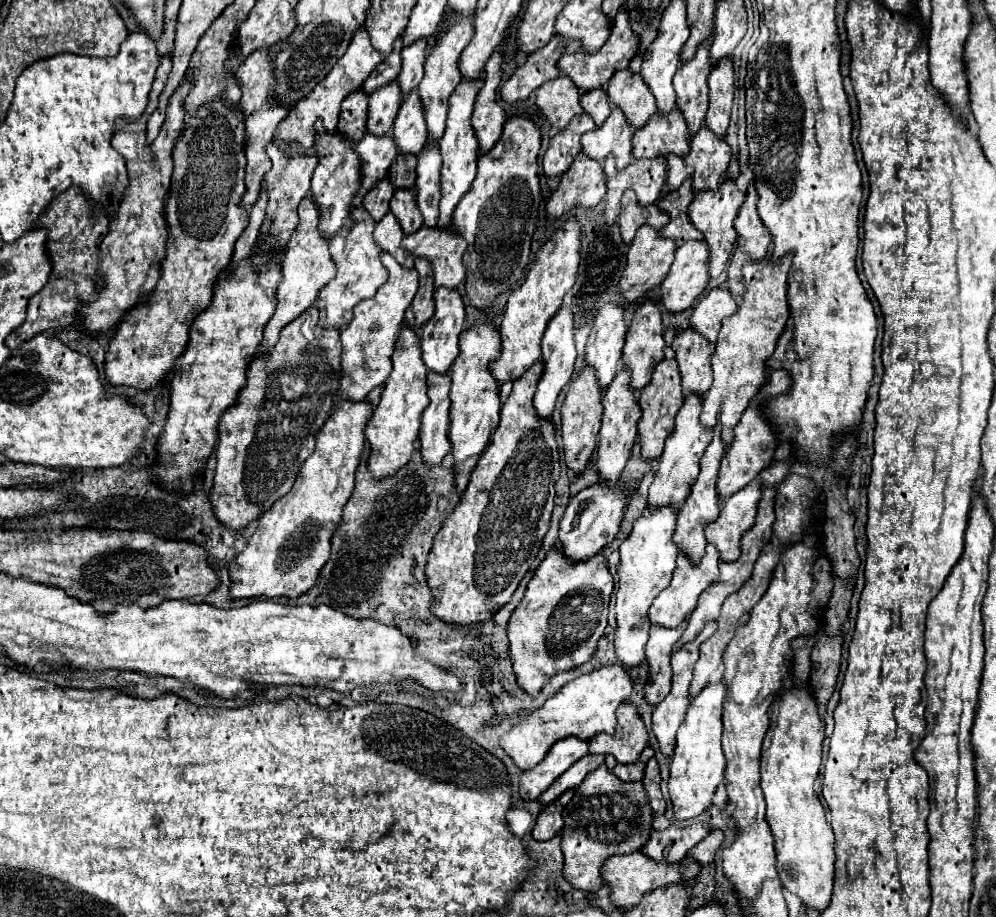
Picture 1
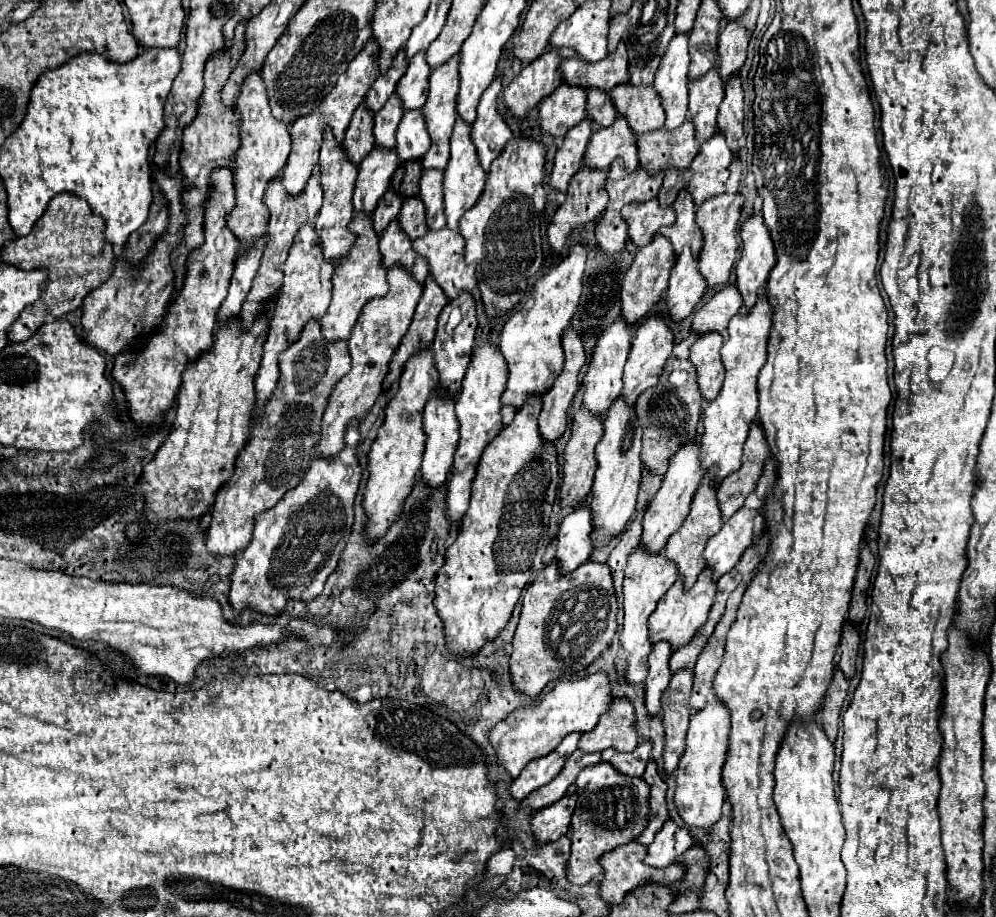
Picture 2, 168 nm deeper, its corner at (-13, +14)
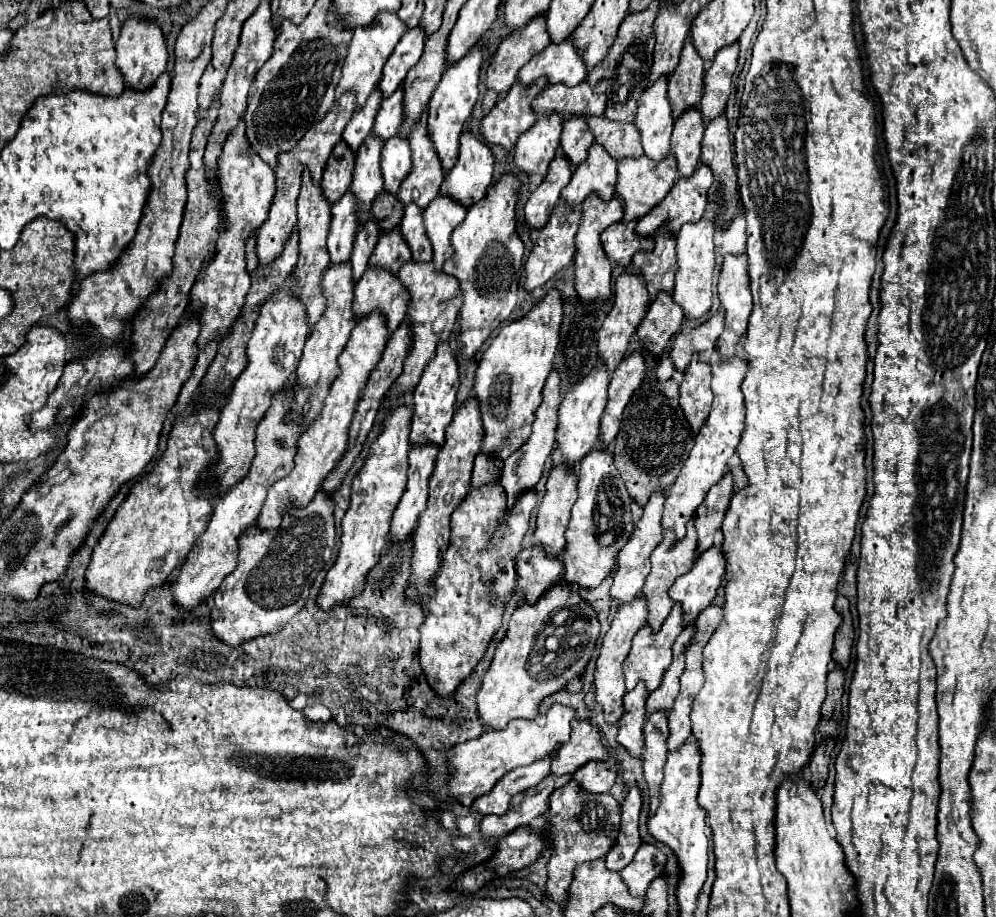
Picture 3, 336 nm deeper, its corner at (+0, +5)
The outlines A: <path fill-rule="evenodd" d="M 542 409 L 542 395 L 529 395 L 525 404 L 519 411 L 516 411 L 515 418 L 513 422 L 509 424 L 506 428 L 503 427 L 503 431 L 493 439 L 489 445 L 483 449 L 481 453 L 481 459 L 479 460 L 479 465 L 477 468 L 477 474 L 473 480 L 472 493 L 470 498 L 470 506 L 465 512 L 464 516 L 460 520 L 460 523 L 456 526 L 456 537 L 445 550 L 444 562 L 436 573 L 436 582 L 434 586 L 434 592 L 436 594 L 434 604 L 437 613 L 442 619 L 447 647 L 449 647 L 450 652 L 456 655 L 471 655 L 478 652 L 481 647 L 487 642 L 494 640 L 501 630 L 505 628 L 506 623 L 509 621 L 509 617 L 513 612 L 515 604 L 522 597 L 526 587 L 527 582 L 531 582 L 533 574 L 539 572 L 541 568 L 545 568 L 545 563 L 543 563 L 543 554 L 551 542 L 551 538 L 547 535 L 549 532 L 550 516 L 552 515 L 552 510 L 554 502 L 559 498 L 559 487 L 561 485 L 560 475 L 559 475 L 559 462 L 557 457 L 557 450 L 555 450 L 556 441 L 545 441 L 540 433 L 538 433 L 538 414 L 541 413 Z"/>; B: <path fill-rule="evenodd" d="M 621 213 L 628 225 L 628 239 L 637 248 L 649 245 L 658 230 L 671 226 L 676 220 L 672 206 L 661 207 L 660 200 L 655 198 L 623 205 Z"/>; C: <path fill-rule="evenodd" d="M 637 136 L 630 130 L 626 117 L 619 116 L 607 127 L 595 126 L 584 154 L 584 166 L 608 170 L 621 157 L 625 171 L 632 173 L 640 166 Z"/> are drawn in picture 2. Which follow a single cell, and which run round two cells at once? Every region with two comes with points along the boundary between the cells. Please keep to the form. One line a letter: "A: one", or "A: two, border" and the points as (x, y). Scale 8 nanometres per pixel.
A: one
B: one
C: one

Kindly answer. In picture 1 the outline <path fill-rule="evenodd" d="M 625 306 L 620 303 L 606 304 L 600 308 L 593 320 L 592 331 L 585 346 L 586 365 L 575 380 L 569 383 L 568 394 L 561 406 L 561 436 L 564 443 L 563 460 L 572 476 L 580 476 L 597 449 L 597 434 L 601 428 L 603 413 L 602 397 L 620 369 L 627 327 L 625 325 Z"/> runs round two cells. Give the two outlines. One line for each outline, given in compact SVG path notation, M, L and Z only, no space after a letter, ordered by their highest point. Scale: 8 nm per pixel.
M610 303L600 308L596 318L593 320L592 331L585 346L586 355L584 360L586 360L587 367L596 371L597 385L600 385L600 390L603 392L610 386L620 369L625 336L627 334L624 312L625 306L622 303Z
M587 366L581 369L575 380L570 381L569 386L568 394L561 406L563 460L565 460L565 467L570 469L572 476L580 476L588 461L591 460L592 453L597 449L596 437L601 428L604 392L600 390L600 385L597 385L596 371Z

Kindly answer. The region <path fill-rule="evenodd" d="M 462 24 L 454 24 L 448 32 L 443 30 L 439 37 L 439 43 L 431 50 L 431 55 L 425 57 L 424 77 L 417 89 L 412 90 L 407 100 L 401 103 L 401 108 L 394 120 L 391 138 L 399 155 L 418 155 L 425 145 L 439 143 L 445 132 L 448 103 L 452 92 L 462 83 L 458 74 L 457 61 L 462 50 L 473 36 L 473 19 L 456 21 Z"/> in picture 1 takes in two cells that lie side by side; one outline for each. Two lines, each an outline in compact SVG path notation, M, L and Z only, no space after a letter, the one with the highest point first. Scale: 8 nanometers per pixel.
M463 19L456 22L462 24L454 24L448 32L444 32L444 36L442 35L443 30L438 34L439 43L432 48L431 55L425 57L425 74L417 86L417 95L421 102L421 109L424 109L425 127L428 131L427 145L439 143L439 140L442 139L445 132L450 95L462 83L461 75L458 74L457 61L459 61L459 54L462 53L465 45L472 39L473 19Z
M414 89L401 103L391 130L391 138L399 155L418 155L427 145L428 131L423 113L417 89Z

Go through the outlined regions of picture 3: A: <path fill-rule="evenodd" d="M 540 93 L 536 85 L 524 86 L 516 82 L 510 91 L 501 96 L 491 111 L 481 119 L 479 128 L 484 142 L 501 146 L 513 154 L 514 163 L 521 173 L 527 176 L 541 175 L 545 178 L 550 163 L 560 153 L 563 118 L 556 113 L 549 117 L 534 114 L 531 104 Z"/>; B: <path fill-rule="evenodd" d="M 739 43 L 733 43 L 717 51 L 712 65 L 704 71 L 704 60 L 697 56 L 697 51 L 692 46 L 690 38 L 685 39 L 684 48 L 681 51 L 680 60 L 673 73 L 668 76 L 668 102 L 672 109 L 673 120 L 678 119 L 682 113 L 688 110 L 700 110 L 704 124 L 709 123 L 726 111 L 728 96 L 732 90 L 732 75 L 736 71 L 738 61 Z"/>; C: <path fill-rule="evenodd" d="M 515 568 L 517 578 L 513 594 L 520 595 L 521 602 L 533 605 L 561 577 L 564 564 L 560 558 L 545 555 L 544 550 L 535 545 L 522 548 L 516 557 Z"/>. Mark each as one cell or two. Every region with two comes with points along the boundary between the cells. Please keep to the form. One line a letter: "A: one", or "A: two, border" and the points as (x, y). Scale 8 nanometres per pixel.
A: two, border (537, 116), (536, 120), (516, 140), (511, 151)
B: two, border (705, 71), (702, 81), (702, 95), (697, 107)
C: one

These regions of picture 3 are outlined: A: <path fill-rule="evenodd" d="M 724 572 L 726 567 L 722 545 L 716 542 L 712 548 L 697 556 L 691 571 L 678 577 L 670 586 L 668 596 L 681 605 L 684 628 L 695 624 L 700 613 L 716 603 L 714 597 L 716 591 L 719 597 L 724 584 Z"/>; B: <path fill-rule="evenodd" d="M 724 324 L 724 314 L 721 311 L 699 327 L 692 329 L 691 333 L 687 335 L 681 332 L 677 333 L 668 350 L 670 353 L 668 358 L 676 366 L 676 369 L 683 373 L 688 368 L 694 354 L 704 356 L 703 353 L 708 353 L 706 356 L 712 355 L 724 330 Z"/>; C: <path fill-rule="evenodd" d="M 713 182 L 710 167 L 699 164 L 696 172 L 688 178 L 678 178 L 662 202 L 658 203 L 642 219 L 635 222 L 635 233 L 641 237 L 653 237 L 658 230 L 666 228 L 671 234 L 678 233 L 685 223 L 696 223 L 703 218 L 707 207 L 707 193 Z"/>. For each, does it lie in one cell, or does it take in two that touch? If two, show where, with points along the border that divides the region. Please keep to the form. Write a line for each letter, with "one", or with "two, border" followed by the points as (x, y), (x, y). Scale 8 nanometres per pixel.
A: one
B: one
C: one

